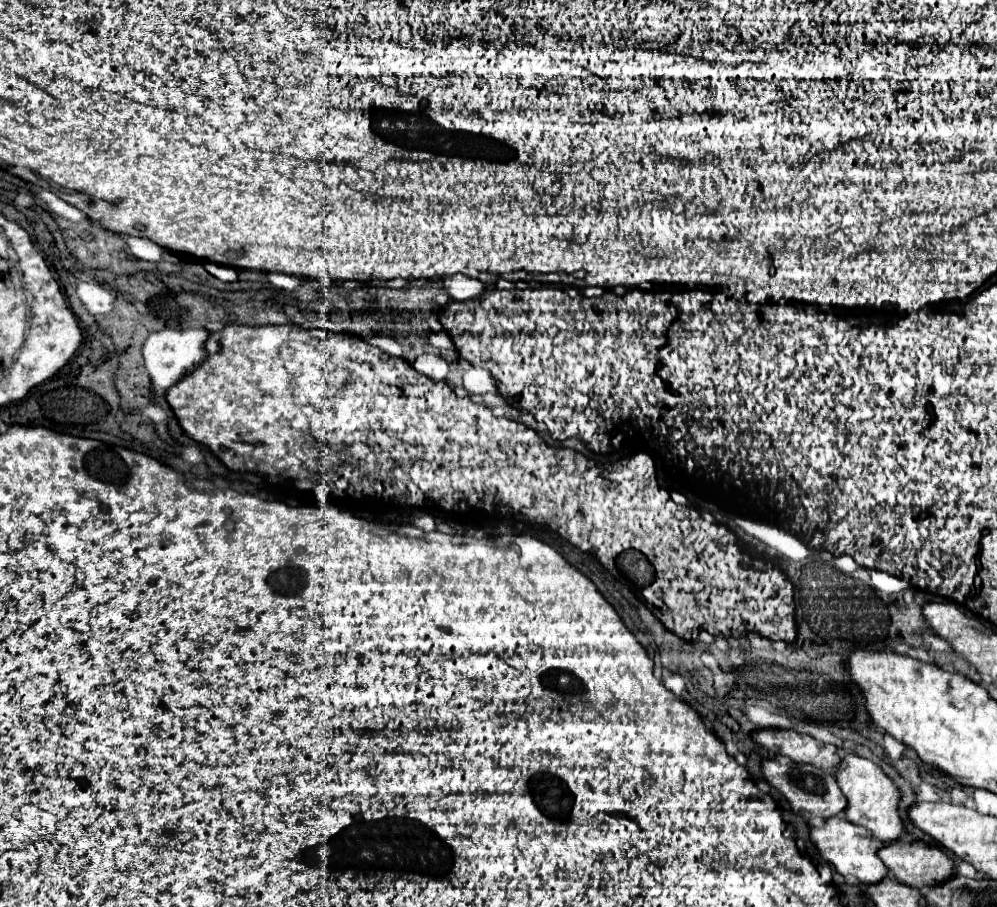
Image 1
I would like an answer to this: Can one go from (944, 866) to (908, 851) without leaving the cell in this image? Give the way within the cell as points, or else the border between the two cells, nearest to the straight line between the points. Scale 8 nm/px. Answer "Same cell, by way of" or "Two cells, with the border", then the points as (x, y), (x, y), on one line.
Same cell, by way of (922, 862)

